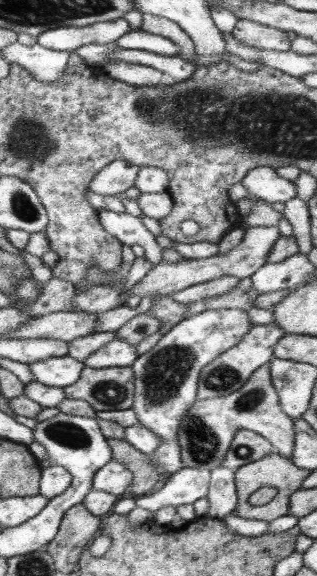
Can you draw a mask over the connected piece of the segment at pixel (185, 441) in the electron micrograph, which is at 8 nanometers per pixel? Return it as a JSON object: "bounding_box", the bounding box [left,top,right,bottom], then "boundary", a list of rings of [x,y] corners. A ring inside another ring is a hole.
{"bounding_box":[177,363,294,470],"boundary":[[[269,363],[261,366],[239,390],[227,396],[195,399],[187,414],[180,420],[177,438],[182,464],[189,468],[213,470],[222,465],[226,452],[239,429],[253,428],[264,436],[277,454],[292,458],[294,451],[294,419],[281,408],[279,395],[272,385]]]}

